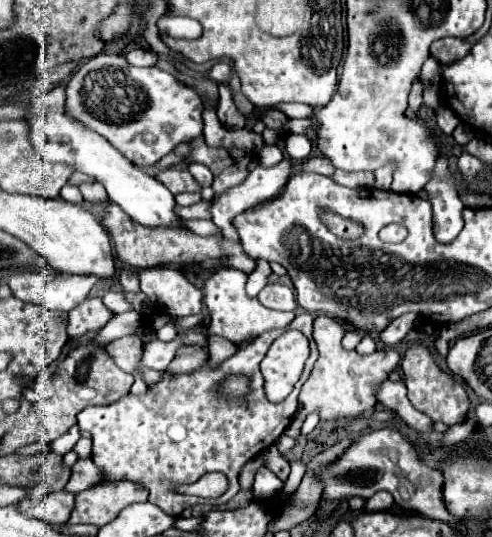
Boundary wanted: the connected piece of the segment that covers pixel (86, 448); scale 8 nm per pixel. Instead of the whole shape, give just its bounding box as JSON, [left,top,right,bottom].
[72,436,92,458]

